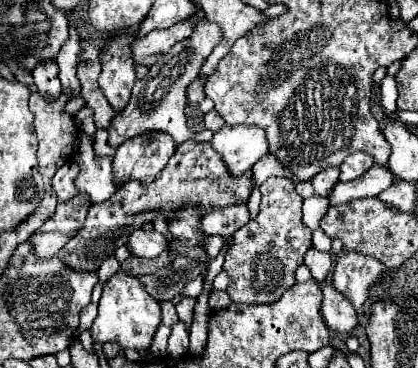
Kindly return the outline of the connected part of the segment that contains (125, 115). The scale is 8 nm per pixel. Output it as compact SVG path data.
M200 19L198 23L194 23L194 33L186 41L178 41L178 45L174 45L170 49L170 53L162 55L148 69L148 75L144 79L136 79L130 103L126 105L124 111L120 111L112 119L112 123L108 127L108 141L110 141L110 145L118 147L126 139L142 135L144 131L164 131L164 133L172 135L178 145L188 141L188 139L194 139L194 141L199 142L211 142L213 137L212 131L204 129L200 133L194 133L194 131L188 129L184 109L186 109L186 87L190 85L190 81L196 79L202 63L206 61L206 57L212 53L214 45L220 39L222 39L222 31L220 31L218 25L212 25L206 19Z

